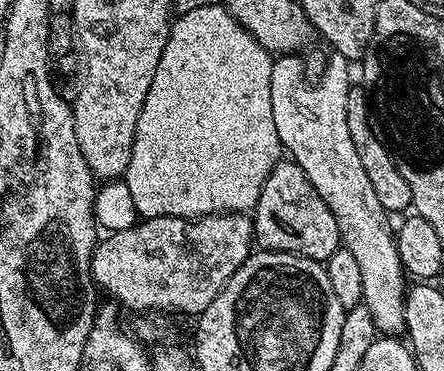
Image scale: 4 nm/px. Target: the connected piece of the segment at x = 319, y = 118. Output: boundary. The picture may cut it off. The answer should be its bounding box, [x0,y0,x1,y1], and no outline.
[269,54,409,334]

